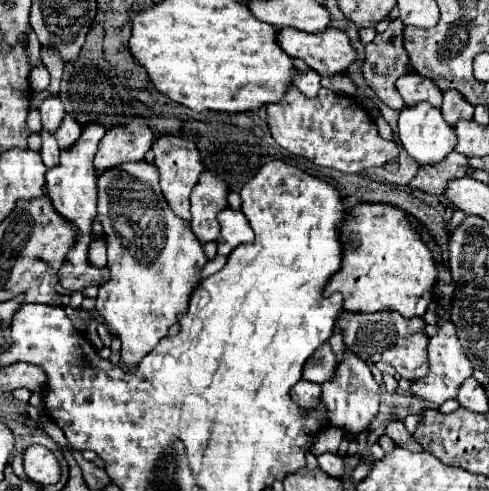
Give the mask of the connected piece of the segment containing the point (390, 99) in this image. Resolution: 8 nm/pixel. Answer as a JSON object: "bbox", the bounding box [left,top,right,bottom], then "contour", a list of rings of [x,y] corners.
{"bbox":[362,19,410,109],"contour":[[[394,19],[384,33],[378,33],[374,37],[374,41],[370,45],[366,45],[366,59],[364,59],[364,67],[362,67],[366,83],[392,109],[402,109],[404,107],[404,101],[402,101],[398,89],[394,89],[394,83],[404,73],[410,73],[410,59],[408,59],[408,53],[404,49],[404,43],[402,43],[402,29],[404,29],[402,27],[402,21],[400,19]]]}

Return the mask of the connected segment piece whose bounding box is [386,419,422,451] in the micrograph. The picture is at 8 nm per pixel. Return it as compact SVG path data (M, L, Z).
M400 419L390 421L390 423L386 425L386 435L390 435L390 439L392 439L394 443L398 443L400 447L406 447L406 449L410 449L410 451L420 451L420 449L422 449L422 447L414 441L414 437L404 429L404 425L402 425Z

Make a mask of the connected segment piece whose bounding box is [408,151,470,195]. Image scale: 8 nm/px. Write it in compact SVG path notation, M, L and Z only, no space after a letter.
M452 151L438 165L420 167L418 175L408 185L416 187L416 189L422 189L426 193L432 193L432 195L442 195L450 181L464 177L468 165L470 165L470 157L458 155L456 151Z

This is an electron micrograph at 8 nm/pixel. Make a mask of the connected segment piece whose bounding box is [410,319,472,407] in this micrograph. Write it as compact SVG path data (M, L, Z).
M438 319L438 323L442 325L442 329L440 329L440 333L436 333L434 337L430 337L430 343L428 343L430 373L426 377L414 381L412 383L412 389L410 389L410 393L414 393L416 397L422 397L422 399L428 399L430 403L434 403L434 407L440 407L444 401L456 397L460 385L472 375L470 359L466 357L462 345L458 341L456 331L452 329L452 323L446 323L442 319Z

